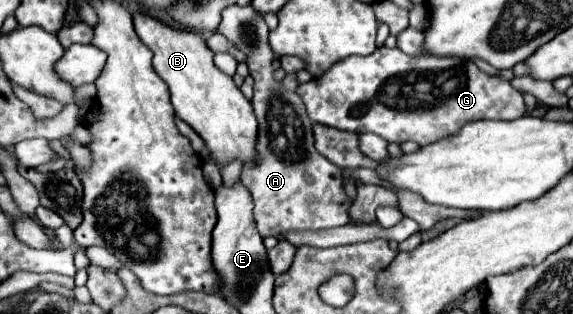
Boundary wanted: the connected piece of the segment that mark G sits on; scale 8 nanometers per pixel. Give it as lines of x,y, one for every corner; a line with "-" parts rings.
378,47
366,57
346,57
320,79
298,85
296,93
302,97
312,123
352,133
374,133
394,143
416,141
418,145
428,145
456,133
468,121
512,121
526,113
524,97
510,81
480,71
468,59
408,57
400,49
388,47

